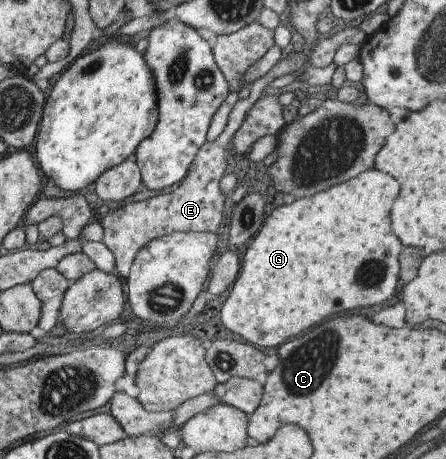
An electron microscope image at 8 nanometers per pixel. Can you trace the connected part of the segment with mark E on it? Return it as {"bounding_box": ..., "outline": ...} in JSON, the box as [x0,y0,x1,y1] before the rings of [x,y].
{"bounding_box":[100,52,307,278],"outline":[[[298,52],[288,53],[284,60],[276,63],[274,68],[269,69],[264,76],[253,80],[247,98],[237,100],[234,108],[230,110],[226,130],[215,140],[205,141],[202,144],[189,164],[186,178],[175,190],[167,195],[150,197],[145,201],[130,201],[127,204],[119,205],[116,209],[102,216],[100,223],[103,228],[103,237],[100,241],[112,252],[116,266],[115,273],[120,278],[126,278],[135,252],[150,239],[171,232],[204,231],[214,233],[221,230],[220,218],[222,218],[222,205],[225,195],[220,194],[220,190],[218,190],[218,180],[222,178],[226,166],[224,160],[225,144],[228,144],[228,140],[230,140],[236,128],[240,126],[248,109],[259,99],[261,91],[270,82],[272,83],[271,80],[275,78],[274,83],[278,83],[280,78],[286,76],[286,74],[301,72],[304,64],[307,64],[307,62],[302,54]]]}

